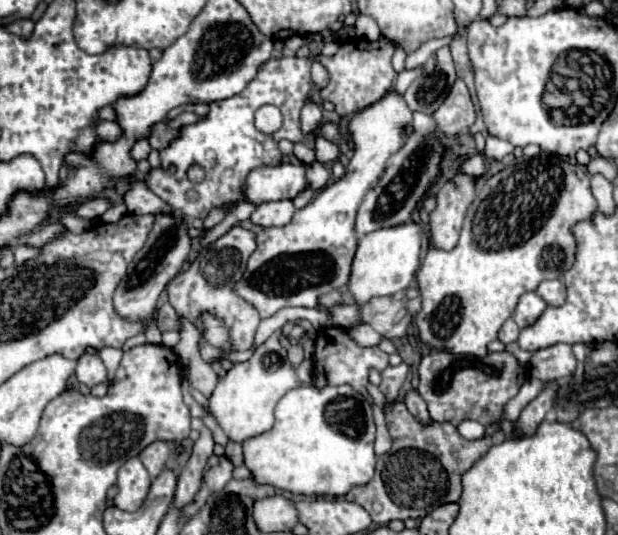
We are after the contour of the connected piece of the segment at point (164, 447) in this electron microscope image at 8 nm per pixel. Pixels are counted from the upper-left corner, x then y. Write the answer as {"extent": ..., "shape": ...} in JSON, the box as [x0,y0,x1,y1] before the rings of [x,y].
{"extent":[139,442,171,478],"shape":[[[153,442],[151,446],[147,446],[147,448],[139,454],[139,460],[141,460],[143,466],[147,468],[149,476],[155,478],[155,476],[159,476],[159,472],[165,468],[169,456],[171,456],[171,446],[169,446],[167,442]]]}

